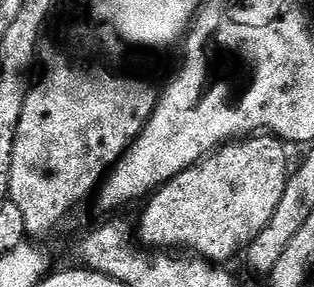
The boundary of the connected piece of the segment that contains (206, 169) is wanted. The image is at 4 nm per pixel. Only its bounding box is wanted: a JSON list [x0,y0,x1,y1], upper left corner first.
[135,134,291,266]

